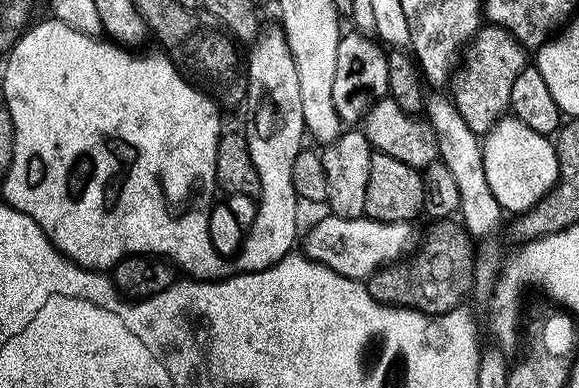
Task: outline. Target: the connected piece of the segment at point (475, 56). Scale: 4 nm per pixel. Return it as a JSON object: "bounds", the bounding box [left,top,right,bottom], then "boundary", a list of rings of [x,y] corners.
{"bounds":[450,25,526,136],"boundary":[[[495,25],[481,26],[467,44],[462,62],[450,80],[450,88],[452,87],[450,98],[462,119],[471,124],[476,136],[487,135],[493,123],[505,118],[509,110],[510,89],[514,86],[518,73],[522,73],[526,65],[524,55],[526,48],[509,31]]]}

